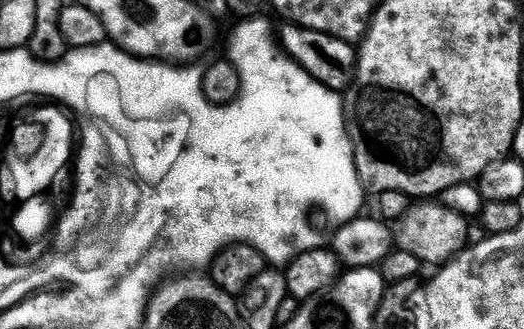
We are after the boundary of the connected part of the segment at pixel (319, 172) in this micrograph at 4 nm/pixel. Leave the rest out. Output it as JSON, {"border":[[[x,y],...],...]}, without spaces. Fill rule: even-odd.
{"border":[[[263,17],[242,18],[237,25],[229,39],[227,59],[239,73],[241,94],[234,102],[221,105],[217,115],[209,115],[209,143],[197,139],[197,135],[185,135],[193,127],[181,127],[181,115],[141,115],[141,119],[117,115],[121,123],[113,123],[113,127],[149,123],[149,135],[125,135],[125,139],[129,139],[133,155],[137,155],[137,171],[141,175],[149,171],[149,179],[157,183],[157,187],[129,187],[129,195],[141,195],[141,207],[135,208],[135,217],[143,222],[141,227],[133,227],[137,235],[129,235],[124,241],[129,246],[129,263],[117,267],[117,259],[113,259],[113,267],[105,271],[105,279],[117,275],[112,278],[109,293],[113,301],[124,300],[126,304],[148,308],[150,288],[136,287],[133,282],[136,279],[141,283],[153,282],[157,271],[163,270],[167,263],[165,250],[169,258],[187,261],[193,266],[190,268],[201,269],[204,263],[212,264],[213,258],[230,243],[250,243],[259,249],[263,260],[273,265],[288,265],[297,255],[322,246],[321,235],[313,228],[309,216],[312,211],[322,211],[326,221],[334,225],[349,223],[362,214],[367,192],[355,169],[342,96],[309,76],[289,55],[282,53]]]}

